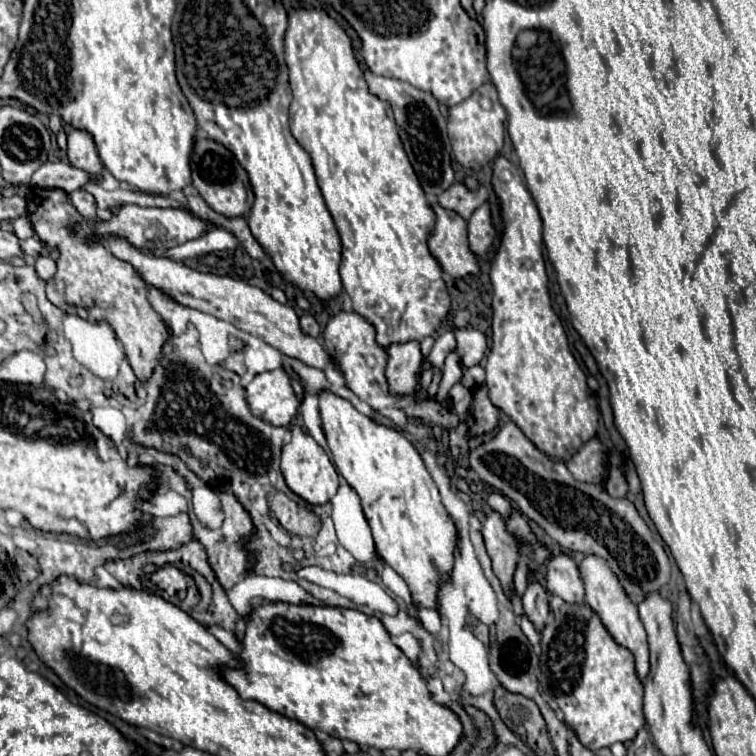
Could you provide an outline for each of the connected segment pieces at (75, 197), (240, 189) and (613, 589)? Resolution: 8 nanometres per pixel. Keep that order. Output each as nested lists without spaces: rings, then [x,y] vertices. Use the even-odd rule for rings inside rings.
[[[76,190],[70,194],[70,202],[74,204],[74,208],[84,216],[84,218],[96,218],[96,204],[94,204],[94,198],[84,192],[84,190]]]
[[[198,136],[190,164],[192,164],[194,188],[200,192],[200,196],[208,202],[208,206],[214,212],[218,212],[226,218],[240,218],[240,216],[246,216],[250,212],[252,202],[254,202],[250,178],[230,150],[226,150],[222,144],[214,142],[206,136]]]
[[[586,556],[582,566],[580,566],[580,572],[582,572],[584,586],[586,586],[586,604],[590,604],[590,608],[600,616],[600,620],[606,626],[606,630],[610,632],[610,636],[620,646],[624,646],[632,652],[634,662],[636,662],[636,676],[640,680],[644,680],[650,672],[650,652],[648,652],[646,630],[644,630],[644,624],[638,616],[636,604],[624,594],[624,590],[620,590],[620,584],[616,582],[616,576],[612,574],[612,570],[608,570],[608,566],[604,566],[602,558]]]

